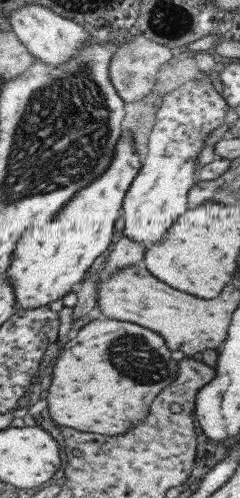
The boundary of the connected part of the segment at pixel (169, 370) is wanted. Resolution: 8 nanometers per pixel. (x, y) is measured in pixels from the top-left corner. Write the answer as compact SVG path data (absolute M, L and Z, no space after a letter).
M112 318L103 321L91 321L73 333L77 333L77 335L75 335L73 339L67 341L65 351L59 355L57 363L53 365L53 379L51 379L49 393L47 393L47 409L49 409L49 416L53 419L53 422L59 423L59 425L65 425L65 427L73 427L73 429L77 429L77 431L109 435L109 437L113 437L113 435L123 435L123 433L127 431L127 425L129 425L129 429L131 429L133 425L137 425L137 423L141 423L141 421L145 420L147 413L149 413L149 405L151 405L153 397L173 381L173 377L177 374L179 356L172 353L166 347L165 341L163 341L163 338L161 338L157 332L139 327L133 323L113 320Z

